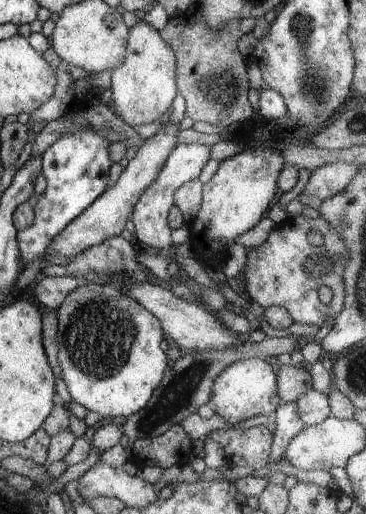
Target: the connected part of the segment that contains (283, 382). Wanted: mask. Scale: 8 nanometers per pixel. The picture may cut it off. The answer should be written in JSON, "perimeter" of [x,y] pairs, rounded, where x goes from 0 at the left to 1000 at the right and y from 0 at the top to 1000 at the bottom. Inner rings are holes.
{"perimeter":[[[768,708],[760,726],[760,767],[770,784],[814,776],[852,757],[850,730],[822,710]]]}

